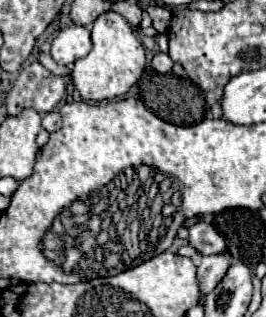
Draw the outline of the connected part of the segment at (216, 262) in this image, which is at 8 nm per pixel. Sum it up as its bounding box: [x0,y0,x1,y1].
[198,249,230,293]

